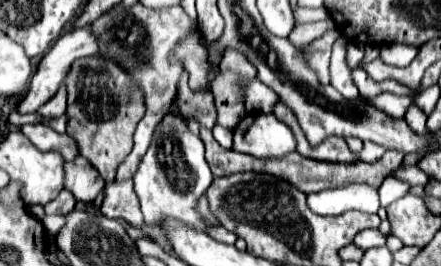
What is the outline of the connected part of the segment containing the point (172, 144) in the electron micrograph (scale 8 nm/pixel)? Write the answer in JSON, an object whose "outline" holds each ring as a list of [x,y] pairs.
{"outline":[[[166,115],[164,121],[158,125],[152,137],[152,145],[144,155],[144,159],[140,161],[140,167],[134,175],[134,189],[140,197],[146,225],[160,229],[164,219],[172,217],[186,223],[186,227],[194,227],[196,231],[210,235],[220,243],[232,245],[236,241],[234,233],[226,231],[222,225],[206,227],[206,223],[202,223],[202,215],[196,211],[198,199],[206,193],[212,179],[214,177],[204,159],[204,143],[200,141],[200,137],[188,133],[186,123],[182,119],[174,115]]]}

